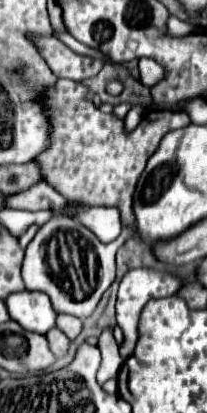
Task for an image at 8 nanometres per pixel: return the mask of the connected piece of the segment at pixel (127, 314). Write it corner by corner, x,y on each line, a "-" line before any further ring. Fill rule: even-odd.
131,270
123,276
117,294
117,324
125,334
125,342
121,344
121,358
127,360
133,354
137,342
137,322
143,306
153,298
173,296
181,288
179,278
167,272
155,270

